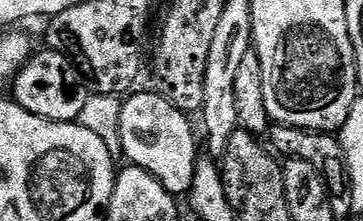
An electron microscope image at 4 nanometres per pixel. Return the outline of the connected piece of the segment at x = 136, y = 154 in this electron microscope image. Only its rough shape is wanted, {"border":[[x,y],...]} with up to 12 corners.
{"border":[[158,92],[121,101],[123,157],[189,193],[191,117]]}

